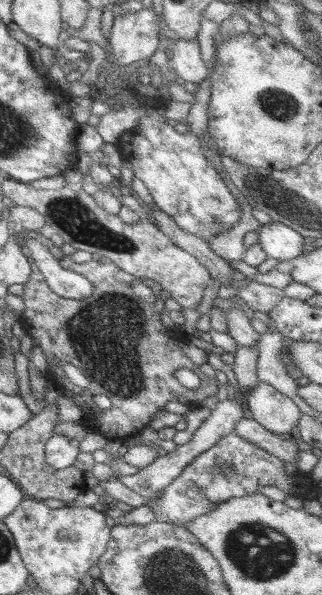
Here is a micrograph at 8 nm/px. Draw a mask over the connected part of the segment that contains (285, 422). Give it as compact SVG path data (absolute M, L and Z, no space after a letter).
M260 382L245 396L250 416L270 432L294 436L302 413L292 398L280 394L274 386Z

